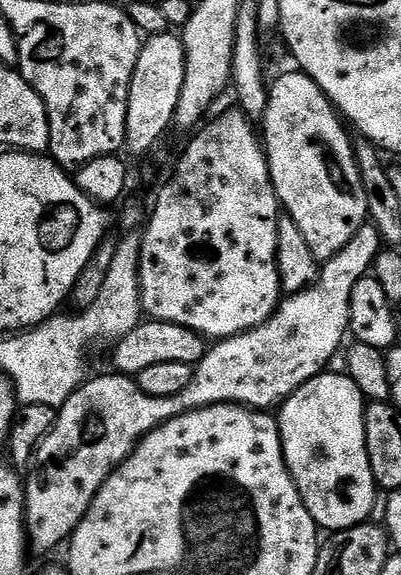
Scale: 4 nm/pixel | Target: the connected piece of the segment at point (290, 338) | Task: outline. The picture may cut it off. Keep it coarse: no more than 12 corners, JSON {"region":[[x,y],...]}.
{"region":[[362,226],[267,322],[214,343],[187,390],[86,379],[37,447],[30,549],[53,552],[151,430],[273,410],[330,367],[383,250]]}

